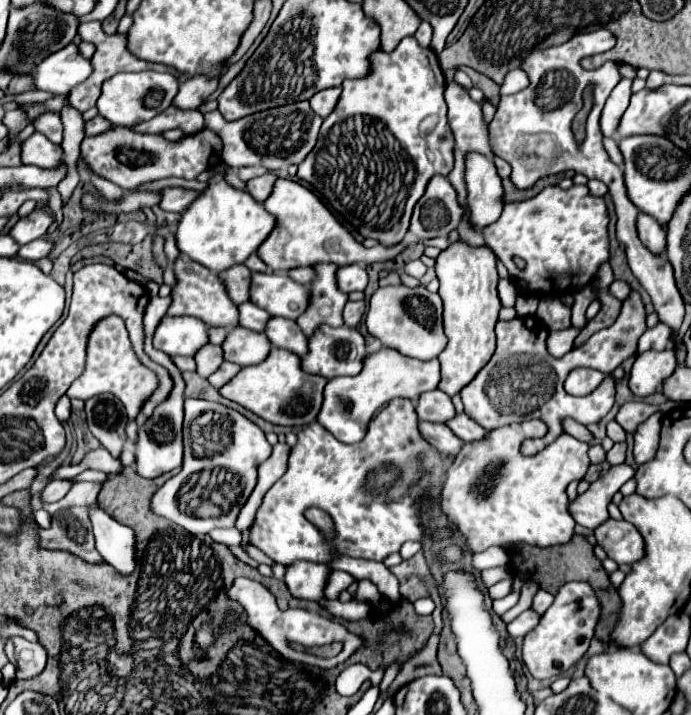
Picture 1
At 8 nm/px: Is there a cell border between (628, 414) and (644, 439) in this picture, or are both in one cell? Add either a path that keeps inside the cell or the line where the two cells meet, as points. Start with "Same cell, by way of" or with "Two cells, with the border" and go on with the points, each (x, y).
Two cells, with the border (634, 434), (639, 425), (647, 421), (651, 415), (656, 414), (656, 412), (663, 412), (664, 414)

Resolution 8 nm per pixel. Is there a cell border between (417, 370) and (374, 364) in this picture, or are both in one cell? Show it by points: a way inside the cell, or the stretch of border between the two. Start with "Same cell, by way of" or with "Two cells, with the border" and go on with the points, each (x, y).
Same cell, by way of (395, 371)

